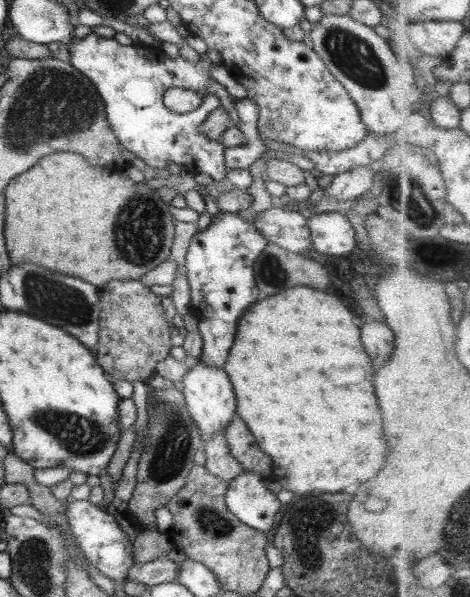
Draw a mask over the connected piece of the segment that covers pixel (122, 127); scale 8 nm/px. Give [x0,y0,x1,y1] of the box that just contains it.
[65,33,228,180]

